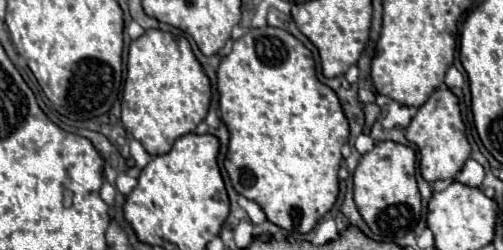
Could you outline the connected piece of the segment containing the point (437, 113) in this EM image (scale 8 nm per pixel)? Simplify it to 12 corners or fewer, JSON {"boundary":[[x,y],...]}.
{"boundary":[[433,91],[405,129],[421,175],[453,179],[471,155],[459,99]]}

